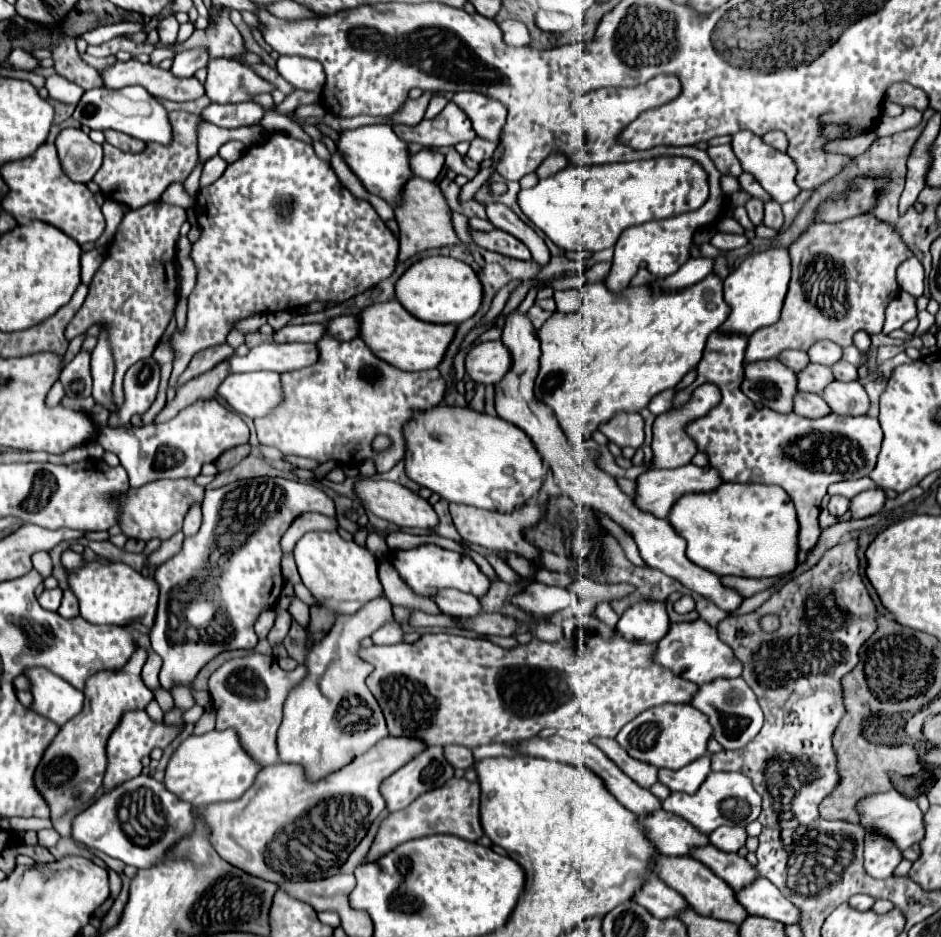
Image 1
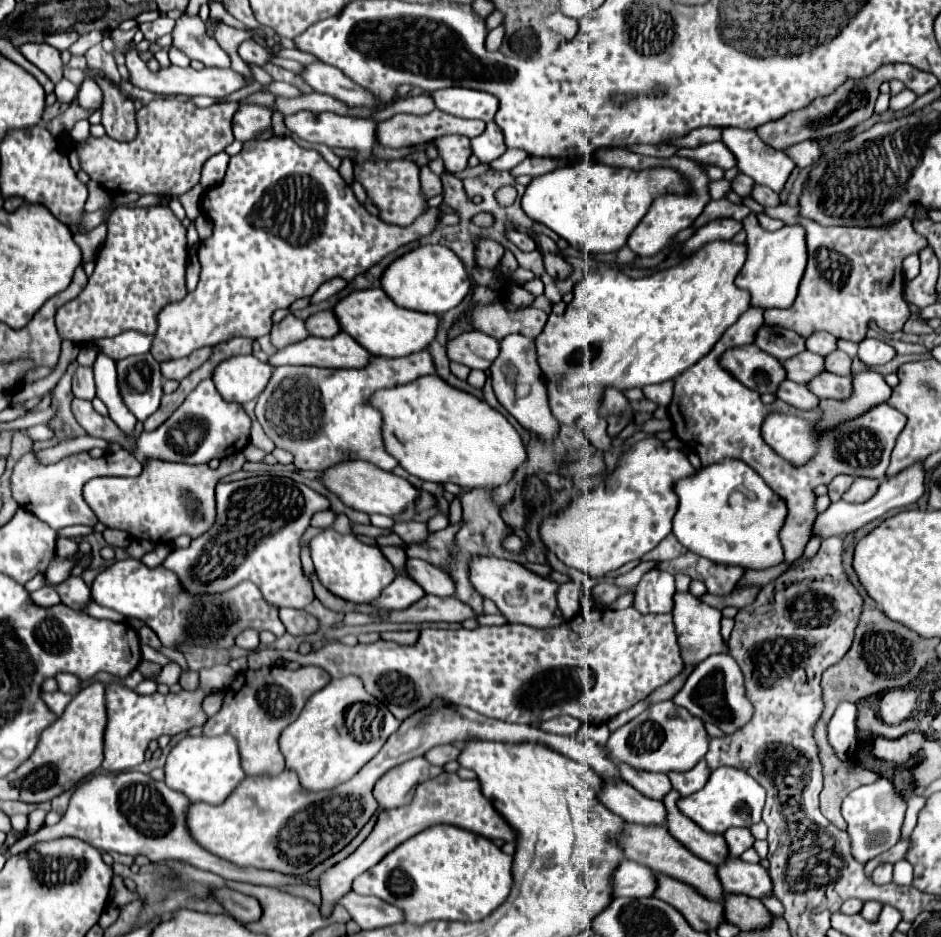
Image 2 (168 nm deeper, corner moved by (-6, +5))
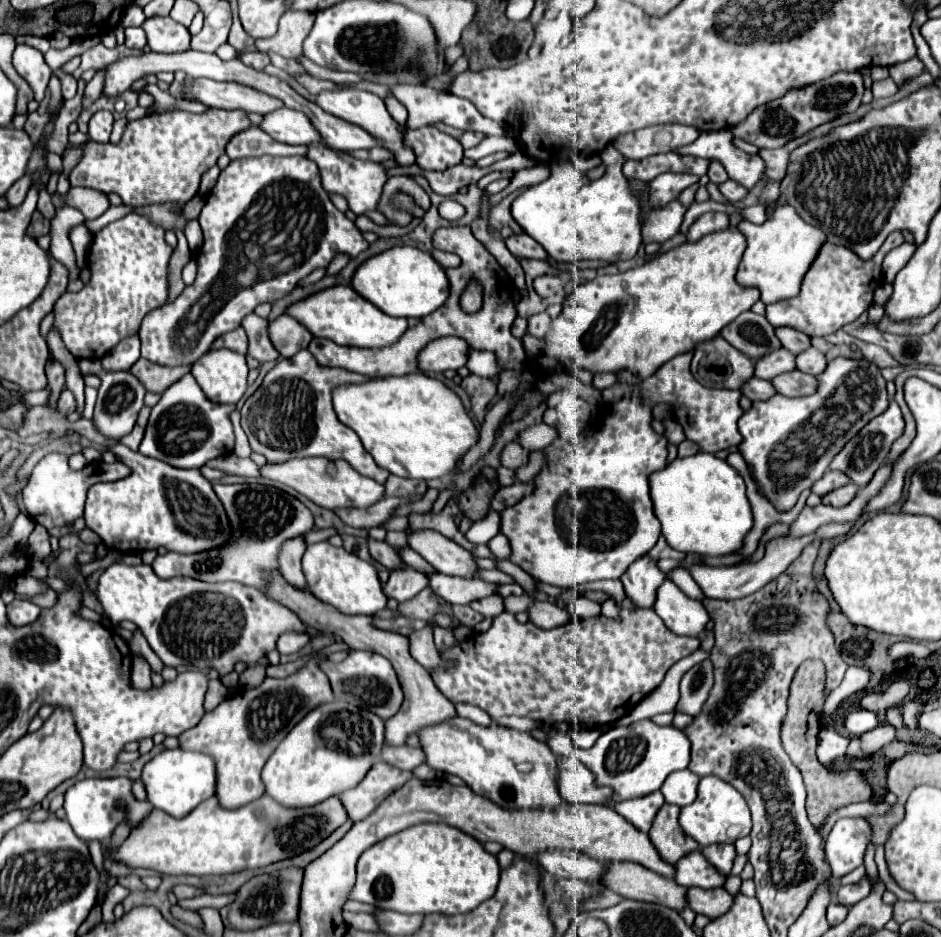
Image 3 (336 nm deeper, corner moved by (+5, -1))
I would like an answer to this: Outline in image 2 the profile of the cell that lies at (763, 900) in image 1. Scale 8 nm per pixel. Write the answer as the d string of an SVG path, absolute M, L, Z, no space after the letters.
M727 856L721 866L717 866L717 878L725 892L745 894L761 898L771 894L771 878L761 864L747 864L741 858Z

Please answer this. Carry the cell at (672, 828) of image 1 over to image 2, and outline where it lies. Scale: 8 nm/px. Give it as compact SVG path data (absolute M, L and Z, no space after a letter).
M603 778L601 788L597 792L601 804L605 804L613 814L621 816L627 822L637 824L667 824L667 810L663 802L645 798L631 784L619 778L619 782L607 782Z

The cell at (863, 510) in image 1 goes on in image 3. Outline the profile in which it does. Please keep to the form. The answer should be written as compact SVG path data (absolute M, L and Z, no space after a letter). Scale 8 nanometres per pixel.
M846 484L846 486L838 488L838 490L832 490L828 496L824 496L822 504L834 506L834 508L842 508L842 506L850 504L856 498L858 492L860 492L860 488L856 484Z

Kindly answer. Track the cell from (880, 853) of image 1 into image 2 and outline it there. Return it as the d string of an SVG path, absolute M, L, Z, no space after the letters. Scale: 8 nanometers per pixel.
M881 864L875 868L871 880L875 884L889 884L891 882L891 874L893 874L893 866L891 864Z

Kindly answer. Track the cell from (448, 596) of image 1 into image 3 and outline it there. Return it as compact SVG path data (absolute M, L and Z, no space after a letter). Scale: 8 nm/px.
M368 540L368 548L370 548L370 554L376 562L380 562L382 566L386 566L388 570L402 570L406 568L402 558L398 556L398 552L386 544L386 542L378 542L378 540Z

